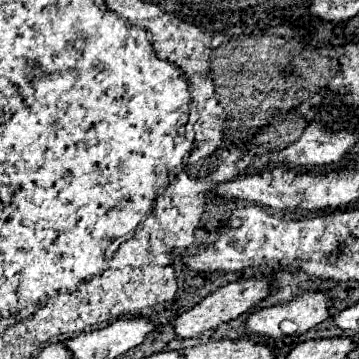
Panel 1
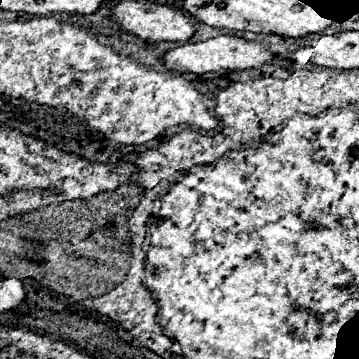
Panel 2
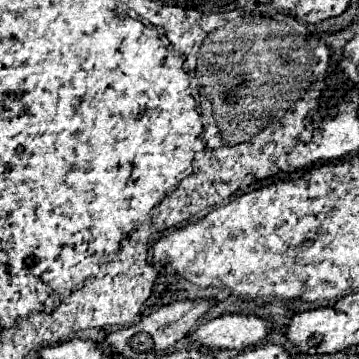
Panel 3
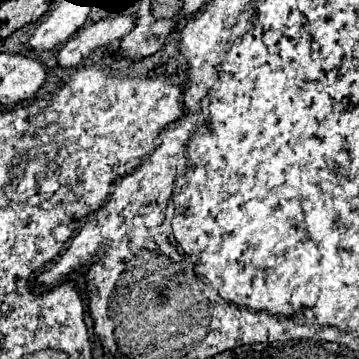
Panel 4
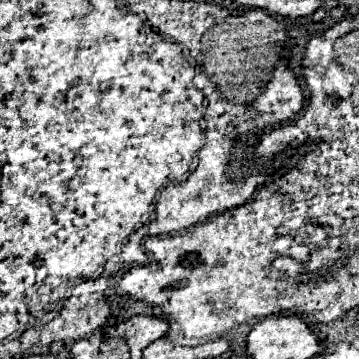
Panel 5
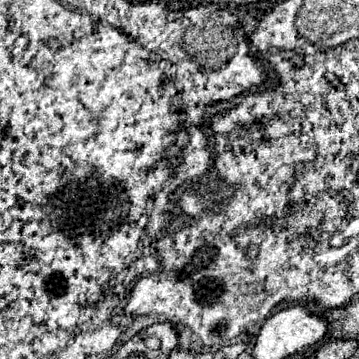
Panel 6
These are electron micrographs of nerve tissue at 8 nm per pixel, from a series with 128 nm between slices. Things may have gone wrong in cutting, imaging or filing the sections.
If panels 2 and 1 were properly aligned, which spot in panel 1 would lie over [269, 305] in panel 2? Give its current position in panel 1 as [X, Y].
[54, 88]

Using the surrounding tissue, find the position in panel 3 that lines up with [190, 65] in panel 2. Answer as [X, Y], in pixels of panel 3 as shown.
[208, 298]

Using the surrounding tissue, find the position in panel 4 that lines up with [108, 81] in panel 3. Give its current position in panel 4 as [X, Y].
[283, 244]

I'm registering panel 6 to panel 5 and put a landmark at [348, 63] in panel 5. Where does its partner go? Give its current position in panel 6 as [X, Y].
[324, 35]

